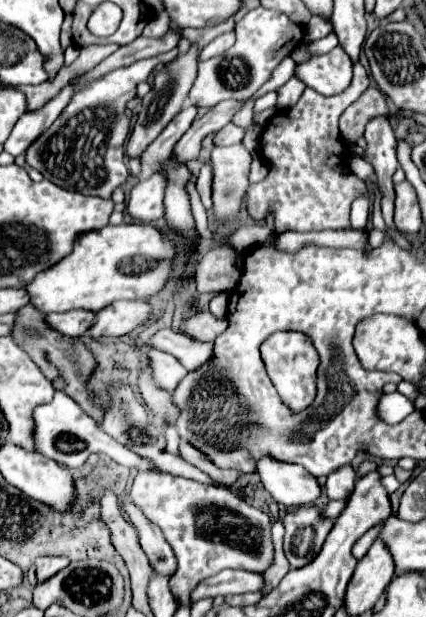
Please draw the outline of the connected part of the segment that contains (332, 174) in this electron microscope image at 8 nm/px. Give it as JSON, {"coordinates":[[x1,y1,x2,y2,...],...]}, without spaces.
{"coordinates":[[358,62,353,64,353,77,350,87,334,97,324,97,316,91,304,91,298,103,290,109,276,113,260,137,260,155,268,165,268,175,264,181,254,183,246,191,246,211,248,215,260,223,266,215,274,217,274,233,284,231,322,231,322,229,350,229,350,205,360,195,370,195,368,185,356,175,344,175,344,155,346,147,340,139,338,119,348,105,352,105,370,85,367,70]]}

